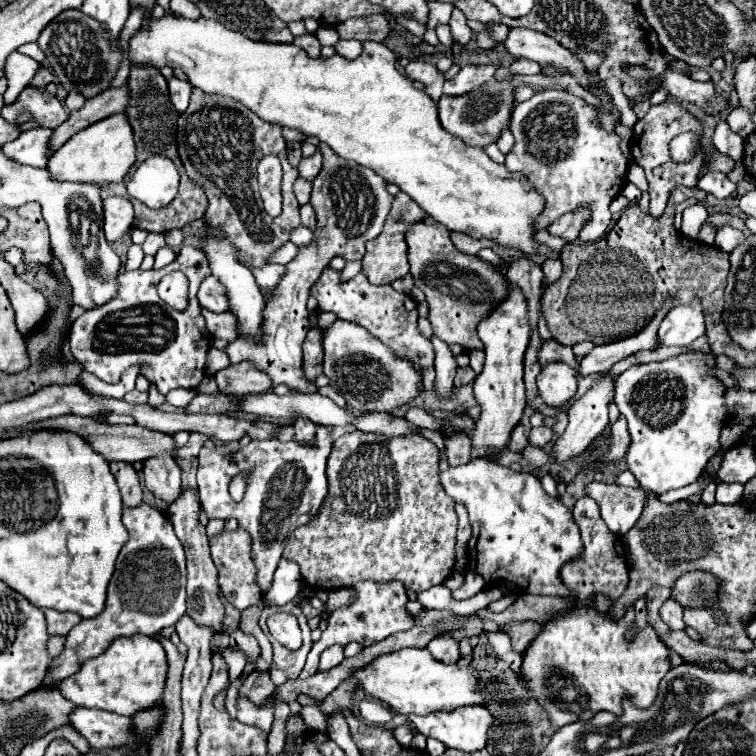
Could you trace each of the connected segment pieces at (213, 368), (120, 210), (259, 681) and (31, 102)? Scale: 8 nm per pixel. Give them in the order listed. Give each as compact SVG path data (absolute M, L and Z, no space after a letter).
M211 348L209 350L209 358L207 358L207 374L215 374L217 370L221 370L223 366L229 366L229 358L225 356L223 350L217 350L217 348Z
M107 198L103 200L103 232L107 242L123 238L123 234L133 224L133 206L127 198Z
M253 670L247 680L243 682L241 686L241 694L245 694L251 702L255 704L261 704L267 696L271 696L275 684L271 682L269 674L267 672L261 672L261 670Z
M25 88L15 104L3 106L1 116L9 122L15 122L17 116L25 110L31 112L33 120L37 120L39 126L43 128L57 128L69 118L69 112L55 96L51 96L49 92L37 92L37 88L35 90Z

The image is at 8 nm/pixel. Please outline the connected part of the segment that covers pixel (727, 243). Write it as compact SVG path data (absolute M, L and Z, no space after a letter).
M723 224L719 230L717 230L717 238L715 238L715 246L719 250L733 250L737 248L737 244L741 244L741 240L745 240L741 236L739 230L735 230L733 226L729 224Z

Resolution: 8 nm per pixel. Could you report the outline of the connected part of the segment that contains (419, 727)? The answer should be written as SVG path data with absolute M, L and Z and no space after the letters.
M483 706L457 708L457 712L435 712L429 716L411 714L415 730L427 738L443 742L447 748L477 752L487 746L487 730L495 716Z

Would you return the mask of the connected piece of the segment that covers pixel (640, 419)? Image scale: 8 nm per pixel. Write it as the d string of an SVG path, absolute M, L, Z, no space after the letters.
M687 350L677 358L667 358L661 362L649 362L641 366L631 366L623 374L617 376L615 388L615 404L619 412L627 420L627 428L631 434L631 444L627 450L627 468L635 474L643 488L663 494L667 490L683 488L695 482L709 460L719 452L719 434L721 428L731 420L727 404L725 404L725 384L713 374L717 366L715 354L701 354L695 350Z

